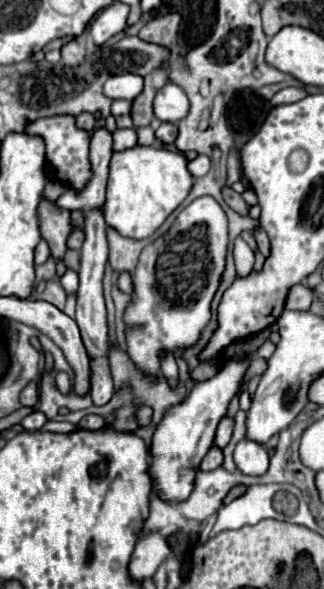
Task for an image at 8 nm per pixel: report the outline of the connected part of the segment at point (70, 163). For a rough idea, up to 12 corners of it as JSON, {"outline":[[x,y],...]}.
{"outline":[[72,116],[28,122],[46,142],[58,180],[90,180],[90,134]]}

